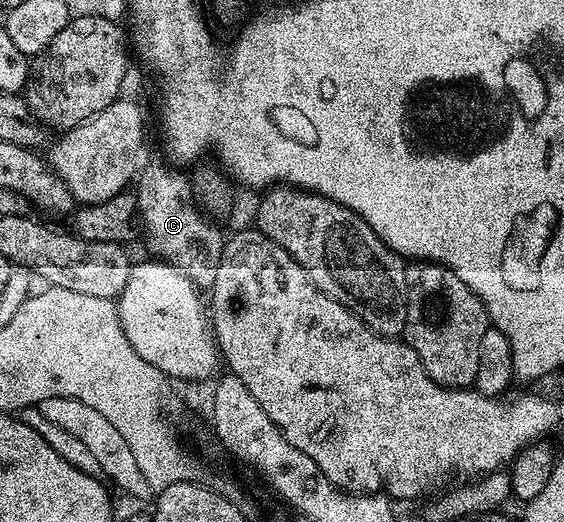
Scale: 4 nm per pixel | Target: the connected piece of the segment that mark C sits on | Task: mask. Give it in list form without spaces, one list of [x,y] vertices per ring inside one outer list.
[[[166,165],[148,166],[134,193],[146,247],[153,258],[183,269],[196,285],[204,289],[213,288],[225,236],[220,233],[221,228],[198,208],[190,190],[189,176]]]

